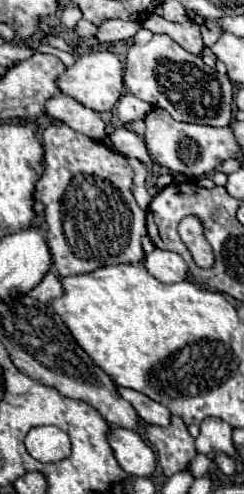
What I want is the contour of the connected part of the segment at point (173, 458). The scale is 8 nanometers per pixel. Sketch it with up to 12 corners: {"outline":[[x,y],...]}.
{"outline":[[180,417],[168,429],[144,425],[166,477],[198,453]]}

